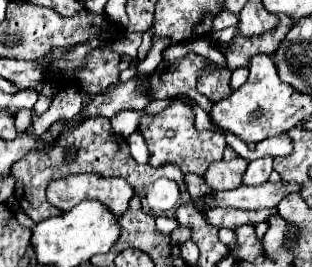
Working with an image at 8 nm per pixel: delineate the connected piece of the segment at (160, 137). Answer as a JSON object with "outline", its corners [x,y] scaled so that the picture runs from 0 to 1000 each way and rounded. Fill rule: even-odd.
{"outline":[[[551,375],[551,390],[538,390],[519,419],[506,427],[468,427],[462,442],[449,442],[449,472],[442,472],[449,502],[468,524],[474,547],[474,577],[481,622],[513,622],[526,607],[551,607],[571,614],[583,652],[635,652],[654,659],[660,629],[692,607],[712,599],[712,569],[724,554],[724,524],[712,502],[692,494],[635,494],[622,479],[622,412],[609,390],[596,390],[590,375]]]}

